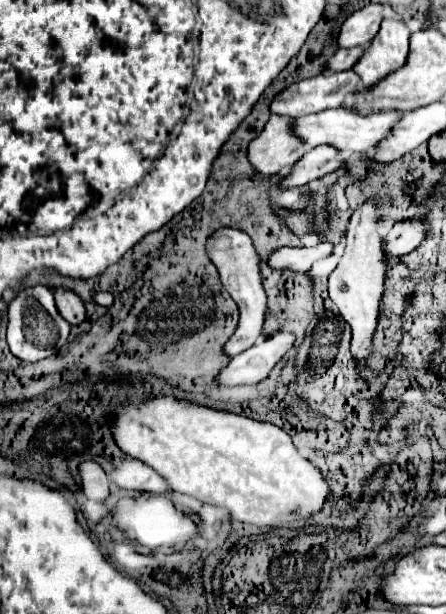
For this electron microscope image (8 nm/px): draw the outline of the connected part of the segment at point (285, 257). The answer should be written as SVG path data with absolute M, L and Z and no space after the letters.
M319 242L311 248L277 248L269 254L267 264L273 270L293 270L293 272L307 272L313 262L329 256L333 252L331 242Z

